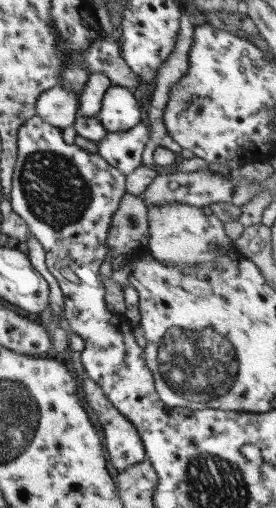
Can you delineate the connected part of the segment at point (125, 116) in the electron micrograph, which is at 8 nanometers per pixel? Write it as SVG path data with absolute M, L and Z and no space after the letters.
M113 83L103 95L98 119L107 132L123 132L137 125L143 115L144 107L138 104L133 93Z

